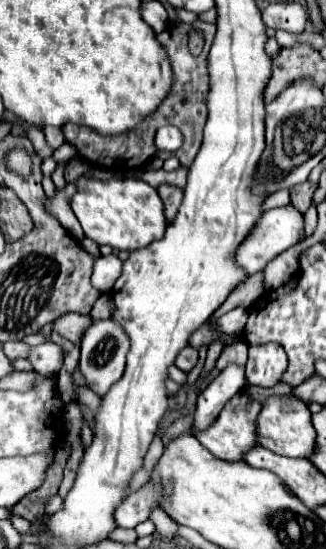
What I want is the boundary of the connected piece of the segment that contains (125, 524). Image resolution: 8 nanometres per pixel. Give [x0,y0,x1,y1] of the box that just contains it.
[114,483,160,529]

